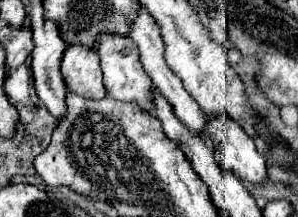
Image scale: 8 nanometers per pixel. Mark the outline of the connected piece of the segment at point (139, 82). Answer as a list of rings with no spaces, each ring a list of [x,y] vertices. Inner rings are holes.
[[[105,32],[97,40],[97,54],[101,58],[101,68],[103,68],[103,78],[105,78],[105,88],[109,96],[115,96],[117,100],[127,100],[127,102],[137,102],[143,110],[151,110],[151,92],[153,92],[153,82],[143,70],[139,62],[139,52],[127,36],[111,34]]]

